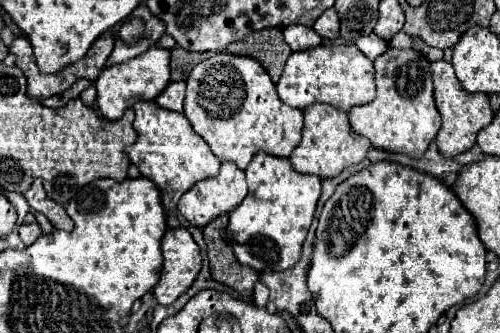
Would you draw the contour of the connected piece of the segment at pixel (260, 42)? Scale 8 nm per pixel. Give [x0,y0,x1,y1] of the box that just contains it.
[226,28,292,84]

